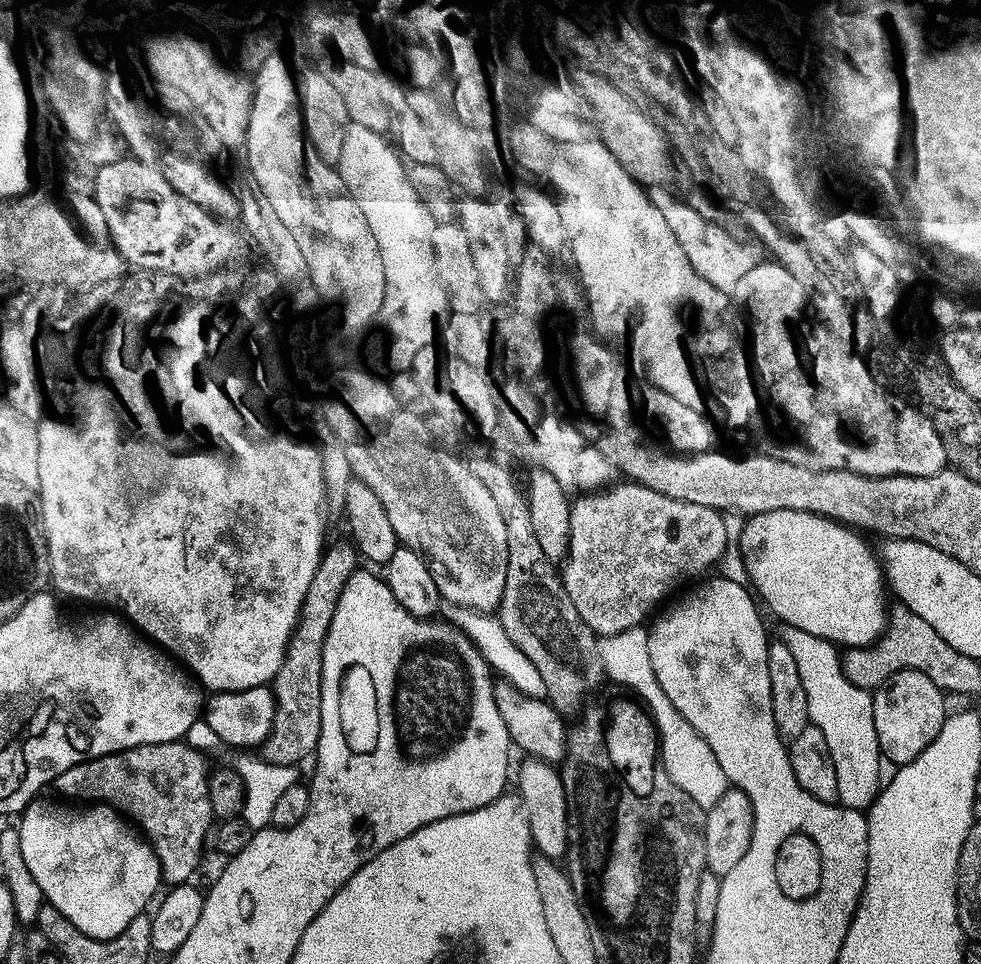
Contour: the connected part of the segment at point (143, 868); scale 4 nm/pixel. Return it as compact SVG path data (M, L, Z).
M37 798L24 809L22 815L19 817L19 820L21 820L20 825L18 825L18 831L21 836L22 855L26 860L27 869L33 875L34 882L41 888L43 899L55 906L74 927L82 930L82 934L86 934L90 938L94 938L95 940L109 940L118 934L122 934L122 930L126 930L126 926L130 926L133 918L141 915L147 909L144 907L148 903L150 903L149 905L153 903L152 895L156 891L158 891L157 893L161 891L160 859L156 856L152 845L148 843L143 835L137 834L134 831L133 825L121 813L117 812L115 808L109 808L107 806L72 806L76 808L67 808L64 804L55 804L52 800L44 799Z

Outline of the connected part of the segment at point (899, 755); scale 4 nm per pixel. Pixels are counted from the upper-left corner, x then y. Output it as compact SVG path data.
M902 670L875 689L872 696L874 710L874 730L880 743L882 756L896 765L909 764L918 758L940 732L944 725L945 693L941 692L926 674L916 670Z

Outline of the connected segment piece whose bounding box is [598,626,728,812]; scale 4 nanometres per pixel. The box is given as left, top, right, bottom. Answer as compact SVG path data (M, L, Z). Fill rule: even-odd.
M641 626L614 636L605 636L598 642L598 646L605 675L638 694L639 696L636 696L649 710L660 743L663 771L665 768L671 782L686 794L684 796L689 801L698 804L702 811L709 811L728 789L727 780L710 746L707 746L705 740L678 714L666 694L662 693L649 662L647 629Z

